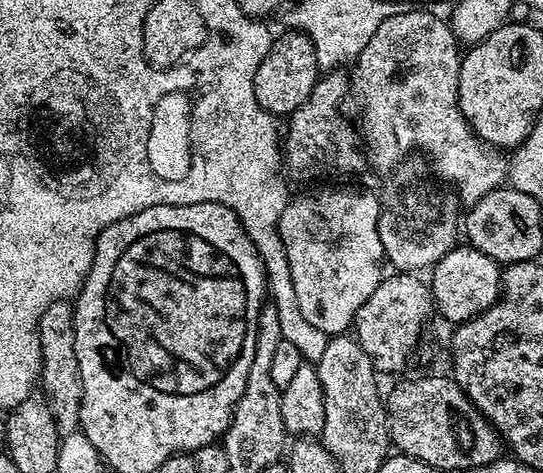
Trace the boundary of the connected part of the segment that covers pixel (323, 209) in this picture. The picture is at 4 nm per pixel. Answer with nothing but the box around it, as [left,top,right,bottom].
[278,186,384,336]

